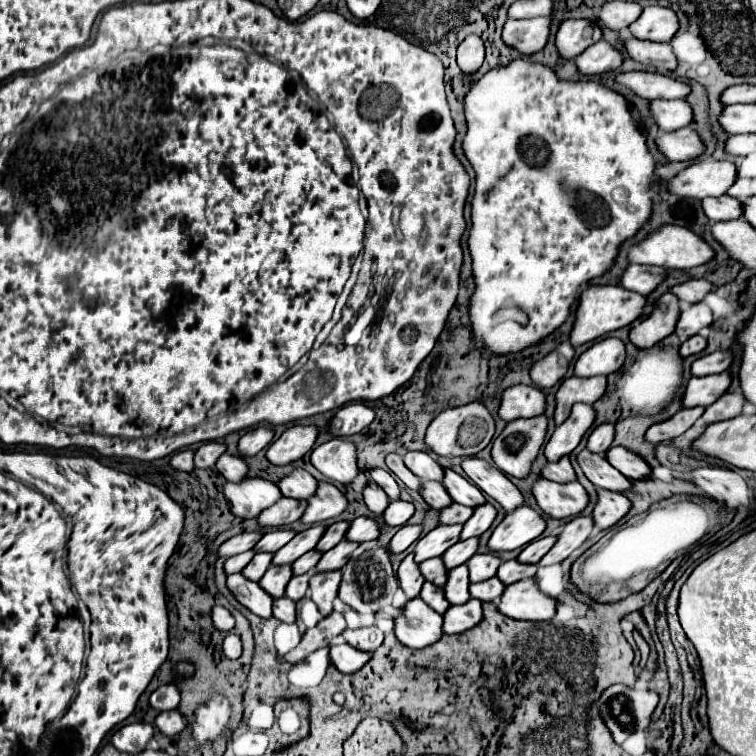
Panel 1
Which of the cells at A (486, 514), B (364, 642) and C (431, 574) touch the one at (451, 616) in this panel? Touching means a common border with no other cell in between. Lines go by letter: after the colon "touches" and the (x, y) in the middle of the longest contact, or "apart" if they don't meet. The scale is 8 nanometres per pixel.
A: apart
B: apart
C: apart

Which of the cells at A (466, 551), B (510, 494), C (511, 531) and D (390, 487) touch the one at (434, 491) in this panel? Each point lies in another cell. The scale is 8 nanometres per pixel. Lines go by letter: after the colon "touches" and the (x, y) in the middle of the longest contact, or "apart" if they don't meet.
A: apart
B: apart
C: apart
D: apart

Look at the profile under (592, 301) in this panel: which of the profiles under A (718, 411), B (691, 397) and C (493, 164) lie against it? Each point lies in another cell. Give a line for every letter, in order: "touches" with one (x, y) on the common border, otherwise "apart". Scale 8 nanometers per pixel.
A: apart
B: apart
C: touches (583, 287)

